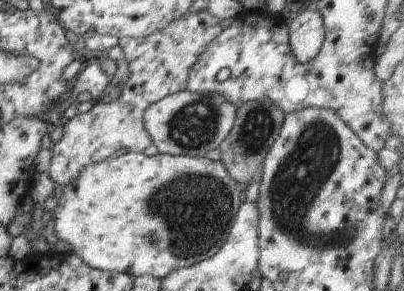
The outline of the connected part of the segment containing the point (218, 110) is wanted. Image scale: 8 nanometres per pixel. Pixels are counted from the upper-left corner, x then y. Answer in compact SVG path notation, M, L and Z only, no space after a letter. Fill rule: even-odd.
M184 89L149 105L143 113L143 122L158 153L204 158L208 151L219 149L219 145L224 141L224 138L228 137L234 125L236 114L237 107L232 102L225 100L222 94L192 93L190 90Z

